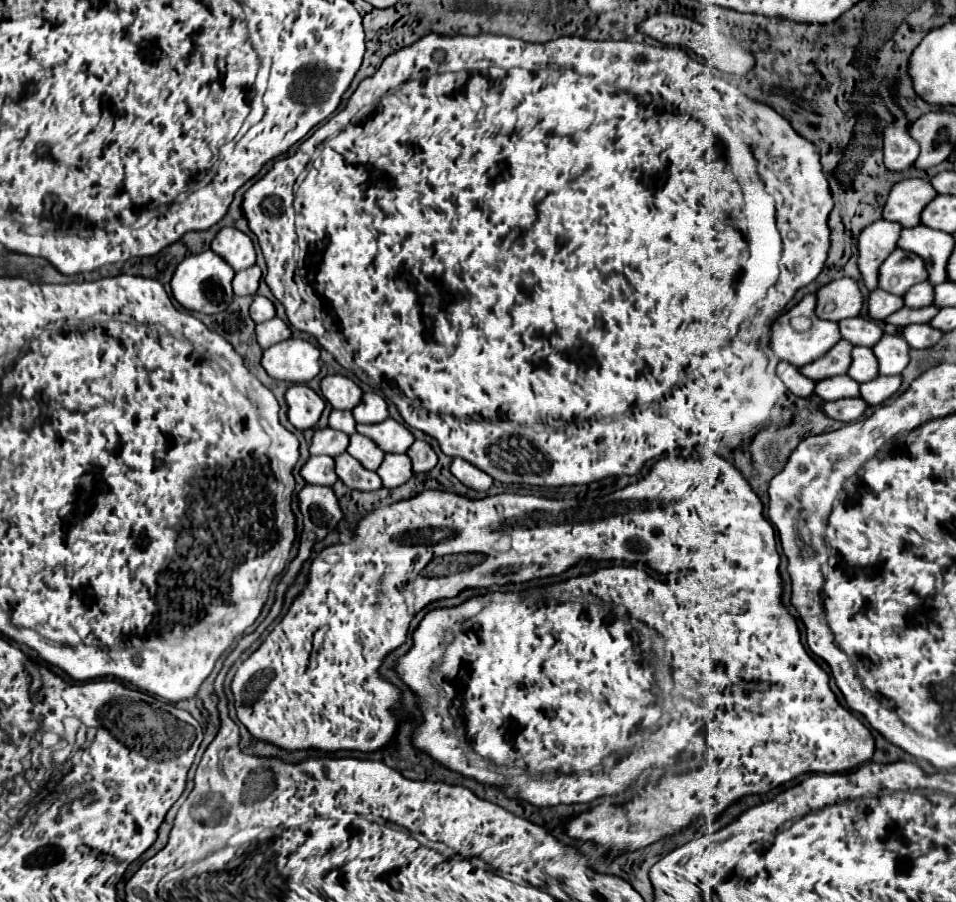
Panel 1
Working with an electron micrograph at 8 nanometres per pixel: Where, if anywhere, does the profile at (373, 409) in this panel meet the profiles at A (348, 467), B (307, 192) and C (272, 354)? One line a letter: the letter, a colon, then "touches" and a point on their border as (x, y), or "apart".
A: apart
B: touches (379, 393)
C: apart

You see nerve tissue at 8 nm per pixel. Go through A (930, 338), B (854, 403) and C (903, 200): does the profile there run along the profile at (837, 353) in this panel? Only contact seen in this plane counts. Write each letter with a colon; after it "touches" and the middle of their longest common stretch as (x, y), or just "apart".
A: apart
B: apart
C: apart

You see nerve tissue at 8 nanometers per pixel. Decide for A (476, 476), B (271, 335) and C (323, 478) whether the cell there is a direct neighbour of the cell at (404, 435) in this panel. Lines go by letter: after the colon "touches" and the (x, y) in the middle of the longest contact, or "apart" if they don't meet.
A: apart
B: apart
C: apart

